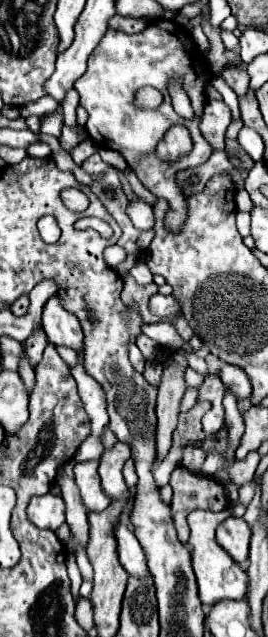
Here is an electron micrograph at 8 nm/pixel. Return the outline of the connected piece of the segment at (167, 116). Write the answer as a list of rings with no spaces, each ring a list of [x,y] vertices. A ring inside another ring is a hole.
[[[155,20],[139,34],[125,34],[115,28],[109,28],[99,46],[93,50],[87,72],[75,82],[75,90],[81,96],[81,106],[89,112],[89,120],[85,124],[89,138],[99,148],[117,150],[127,160],[129,168],[137,174],[141,184],[157,198],[165,198],[169,202],[169,212],[165,214],[165,228],[169,232],[179,232],[183,228],[189,210],[187,196],[177,186],[177,172],[201,166],[213,152],[213,148],[199,130],[199,122],[205,108],[205,86],[211,78],[213,74],[205,64],[203,54],[189,38],[187,30],[173,20]],[[171,80],[179,80],[181,88],[189,96],[195,114],[191,120],[175,114],[167,90]],[[143,86],[153,86],[163,94],[163,104],[159,108],[145,110],[133,104],[135,92]],[[173,124],[187,126],[191,130],[195,146],[189,156],[181,158],[179,162],[167,164],[155,156],[155,146]]]

